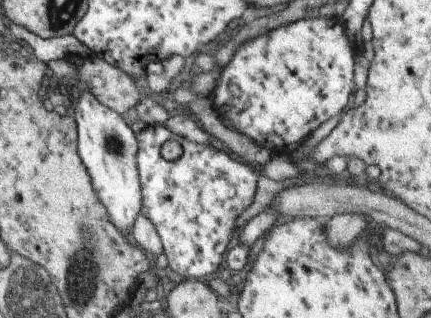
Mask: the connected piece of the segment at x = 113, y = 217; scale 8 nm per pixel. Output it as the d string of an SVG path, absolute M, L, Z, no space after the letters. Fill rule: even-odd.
M68 58L46 63L58 75L61 84L72 85L71 114L76 122L78 136L78 154L92 182L92 188L106 208L110 222L126 236L131 237L131 232L140 213L142 205L142 186L136 161L138 154L137 136L123 120L123 116L116 113L96 100L96 96L86 88L86 84L79 84L76 77L75 58Z

